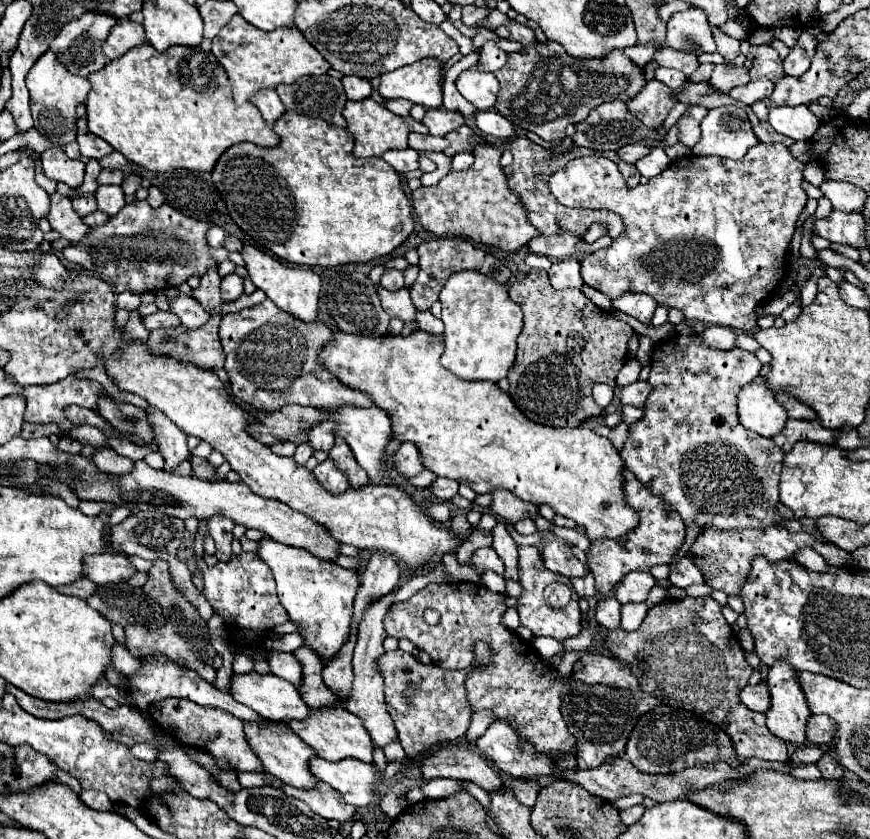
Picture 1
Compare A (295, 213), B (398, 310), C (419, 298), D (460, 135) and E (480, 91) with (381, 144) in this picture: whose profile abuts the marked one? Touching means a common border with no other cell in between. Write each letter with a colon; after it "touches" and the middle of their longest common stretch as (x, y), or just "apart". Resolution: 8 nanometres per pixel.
A: touches (353, 147)
B: apart
C: apart
D: apart
E: apart

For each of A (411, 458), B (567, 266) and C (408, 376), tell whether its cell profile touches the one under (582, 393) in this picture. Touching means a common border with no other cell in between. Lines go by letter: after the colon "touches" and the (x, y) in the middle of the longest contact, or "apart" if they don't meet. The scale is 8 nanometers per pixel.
A: apart
B: touches (557, 289)
C: touches (535, 421)

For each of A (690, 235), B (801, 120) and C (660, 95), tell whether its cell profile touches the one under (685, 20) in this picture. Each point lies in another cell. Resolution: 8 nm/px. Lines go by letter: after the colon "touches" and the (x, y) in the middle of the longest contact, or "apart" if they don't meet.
A: apart
B: apart
C: apart

